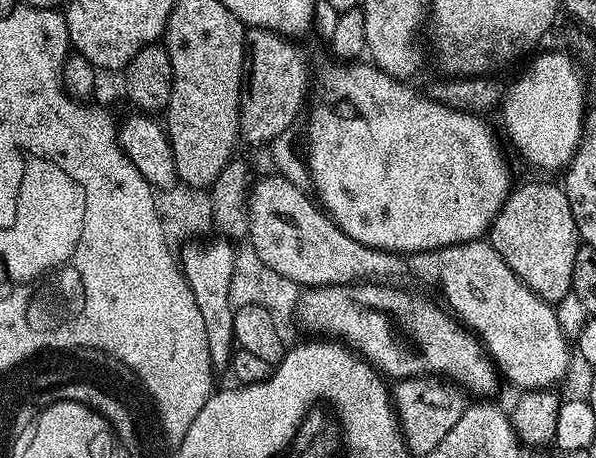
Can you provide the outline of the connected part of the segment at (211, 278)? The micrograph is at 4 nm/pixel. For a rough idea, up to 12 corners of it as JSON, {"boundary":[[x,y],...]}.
{"boundary":[[190,241],[179,266],[212,366],[235,352],[229,285],[236,248]]}

